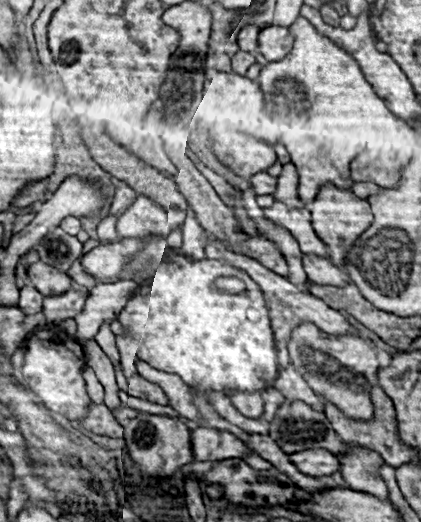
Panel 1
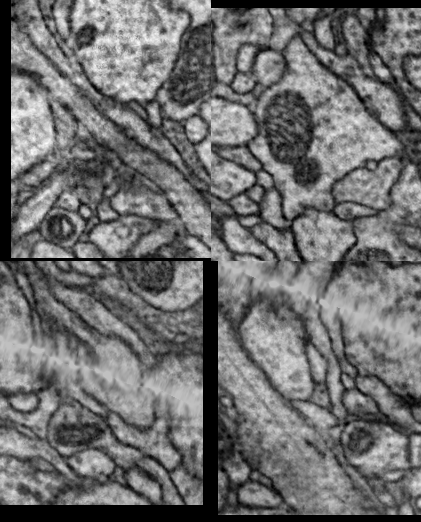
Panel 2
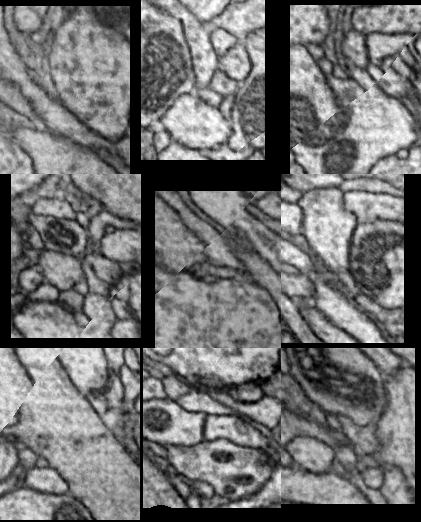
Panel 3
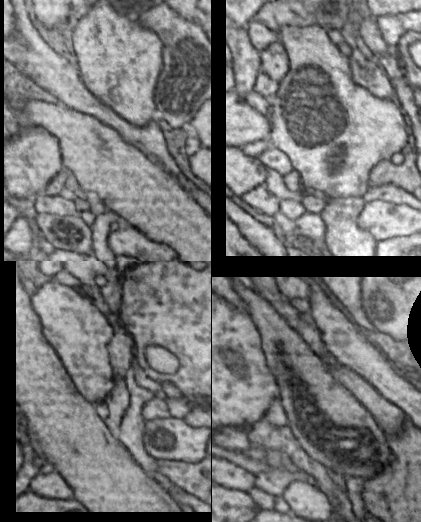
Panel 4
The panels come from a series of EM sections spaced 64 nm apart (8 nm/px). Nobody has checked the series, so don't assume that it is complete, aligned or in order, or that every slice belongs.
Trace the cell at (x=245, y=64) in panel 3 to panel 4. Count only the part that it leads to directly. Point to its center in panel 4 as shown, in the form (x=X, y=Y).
(x=276, y=63)

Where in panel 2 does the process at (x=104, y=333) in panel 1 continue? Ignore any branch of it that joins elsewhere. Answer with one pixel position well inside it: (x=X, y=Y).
(x=334, y=328)

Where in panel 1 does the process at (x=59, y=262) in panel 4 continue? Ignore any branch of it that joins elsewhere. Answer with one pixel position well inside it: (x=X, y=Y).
(x=31, y=300)

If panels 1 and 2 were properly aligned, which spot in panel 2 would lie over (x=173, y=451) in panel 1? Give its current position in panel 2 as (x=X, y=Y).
(x=386, y=459)

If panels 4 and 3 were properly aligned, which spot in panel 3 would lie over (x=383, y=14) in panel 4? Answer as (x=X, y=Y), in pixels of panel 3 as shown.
(x=365, y=36)

